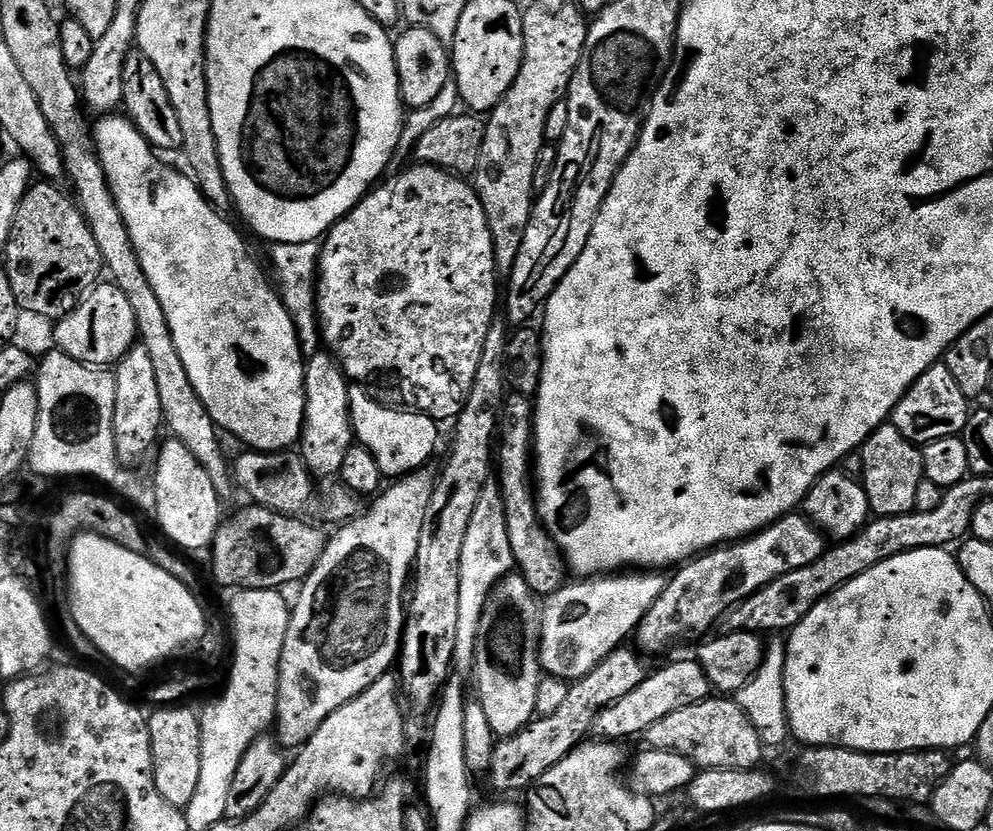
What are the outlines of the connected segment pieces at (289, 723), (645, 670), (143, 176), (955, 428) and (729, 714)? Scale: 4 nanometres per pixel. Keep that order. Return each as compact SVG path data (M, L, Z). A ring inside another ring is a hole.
M428 470L414 472L411 476L406 476L389 483L387 487L369 503L373 503L369 508L367 505L367 507L361 511L360 515L349 520L347 524L339 525L339 527L333 531L336 533L334 533L333 536L329 535L327 537L322 558L318 558L318 562L314 566L312 573L299 585L298 591L300 591L300 597L297 598L296 604L294 600L294 603L291 605L288 629L286 630L286 642L282 646L282 654L280 655L274 736L281 749L289 750L288 748L292 748L291 750L299 750L318 730L318 726L322 726L322 722L326 722L326 718L330 718L330 714L334 714L334 710L346 706L346 702L358 698L358 694L362 694L370 686L374 686L374 682L378 682L378 678L387 676L393 671L394 665L397 663L400 655L401 636L404 633L406 589L409 587L410 573L413 571L416 563L419 535L422 532L423 519L426 518L427 507L430 504L433 483L433 473L428 473Z
M635 647L616 648L590 674L586 674L569 687L562 707L554 710L554 714L533 719L532 723L518 734L503 737L492 755L490 773L492 772L493 786L500 792L523 793L531 788L538 778L542 778L546 770L558 766L562 758L566 758L576 747L589 739L590 733L595 729L598 714L602 714L606 706L630 694L634 686L639 686L648 677L650 668L643 662L645 663L641 653Z
M104 114L99 119L100 121L94 124L94 141L96 152L104 167L104 173L108 175L108 186L112 191L112 198L120 211L122 222L126 222L130 242L142 262L142 270L146 274L146 278L150 278L150 286L154 286L154 294L158 294L158 302L162 302L162 310L166 310L166 322L170 322L174 346L178 346L178 358L182 358L182 366L186 366L186 374L190 374L190 382L194 386L198 398L202 398L217 429L237 436L249 449L258 452L283 452L291 449L299 441L300 431L304 429L304 407L306 406L304 365L306 359L299 346L294 322L291 321L291 316L278 295L277 289L273 287L270 280L270 285L268 285L263 270L256 265L255 258L248 253L248 248L244 245L243 238L236 233L235 226L220 217L223 215L208 203L191 175L185 174L183 171L180 173L176 168L164 168L163 162L159 160L161 157L157 155L147 138L136 129L136 125L128 119L127 115Z
M938 362L930 366L930 370L926 370L926 374L922 374L922 378L914 382L914 386L910 386L902 402L898 402L892 412L890 422L899 430L902 438L914 442L917 446L923 446L938 438L961 435L970 415L968 404L970 398L962 394L954 374L950 374L944 363Z
M709 698L694 706L682 706L682 710L674 710L674 714L669 714L666 718L661 718L659 722L654 722L646 733L647 740L649 749L671 750L671 752L682 754L686 758L690 758L697 769L700 770L756 768L759 765L759 760L766 755L764 743L758 738L758 730L754 730L754 722L750 722L750 718L746 718L742 706L732 698Z

